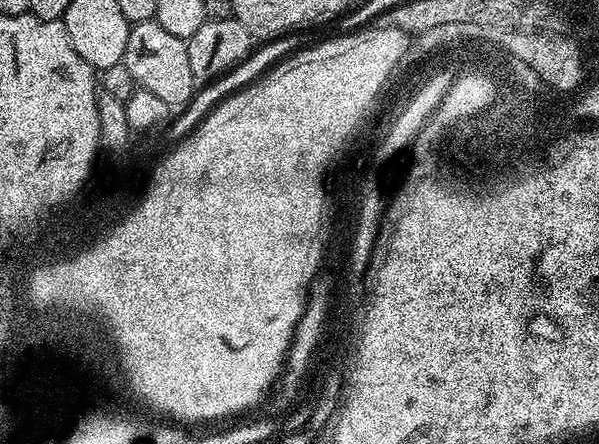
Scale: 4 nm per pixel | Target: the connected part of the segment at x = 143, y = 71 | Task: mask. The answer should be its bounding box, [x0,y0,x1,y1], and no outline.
[122,20,198,106]

